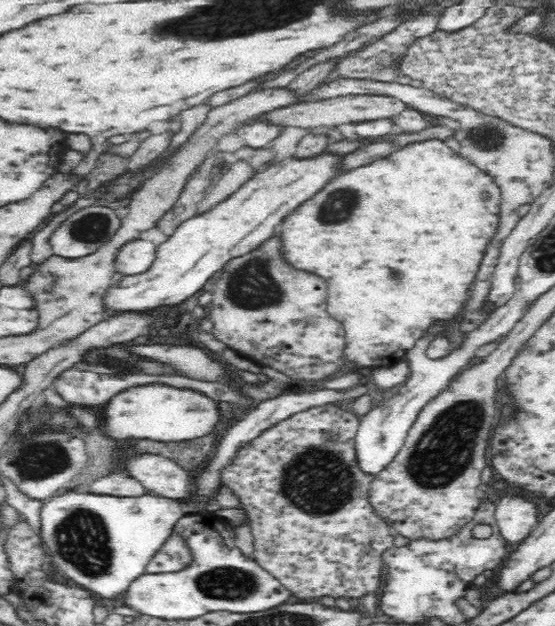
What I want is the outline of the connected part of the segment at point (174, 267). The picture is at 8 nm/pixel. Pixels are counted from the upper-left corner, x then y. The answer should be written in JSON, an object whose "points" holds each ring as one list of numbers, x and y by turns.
{"points":[[322,153,310,160,296,160,296,158,290,157,280,163,272,162,264,171,257,172,254,177,245,181,224,201,219,201,206,212,186,219,165,242,157,245,155,260,144,273,136,276,124,276,108,289,104,295,106,314,114,314,114,311,118,310,149,310,180,305,198,293,206,281,221,270,229,259,249,252,261,241,277,233,280,223,284,221,284,217,288,217,288,213,294,211,304,200,310,199,316,191,320,191,320,188,324,187,325,183,336,176,334,165,339,159,342,157]]}

